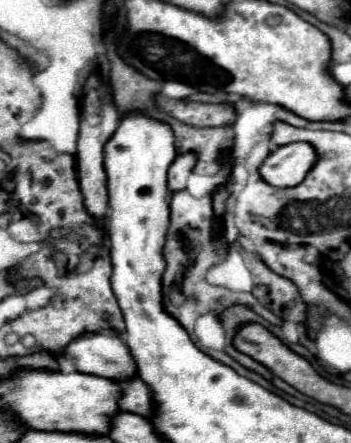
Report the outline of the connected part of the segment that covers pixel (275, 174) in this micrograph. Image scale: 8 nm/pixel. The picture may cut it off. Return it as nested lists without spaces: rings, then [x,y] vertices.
[[[292,142],[278,146],[260,164],[260,176],[272,186],[288,188],[304,180],[308,170],[316,162],[316,152],[306,142]]]

